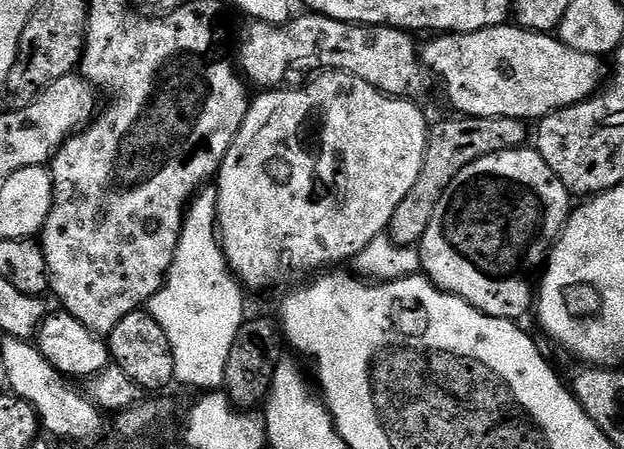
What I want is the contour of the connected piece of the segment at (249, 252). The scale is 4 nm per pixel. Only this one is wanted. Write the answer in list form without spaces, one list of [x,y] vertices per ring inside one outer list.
[[[343,70],[321,72],[316,75],[314,82],[301,86],[298,90],[267,90],[257,95],[250,101],[249,111],[227,152],[221,162],[221,169],[215,179],[217,192],[217,229],[219,241],[229,268],[246,287],[253,290],[265,290],[276,282],[285,282],[304,270],[316,271],[318,268],[333,268],[338,264],[348,263],[375,236],[386,233],[389,229],[391,216],[395,216],[395,208],[399,208],[403,196],[411,192],[412,185],[419,178],[419,172],[425,159],[425,149],[429,143],[431,129],[430,119],[425,119],[425,114],[416,106],[416,101],[407,98],[394,98],[392,94],[384,94],[376,90],[367,80],[359,80],[355,74],[346,74]]]

